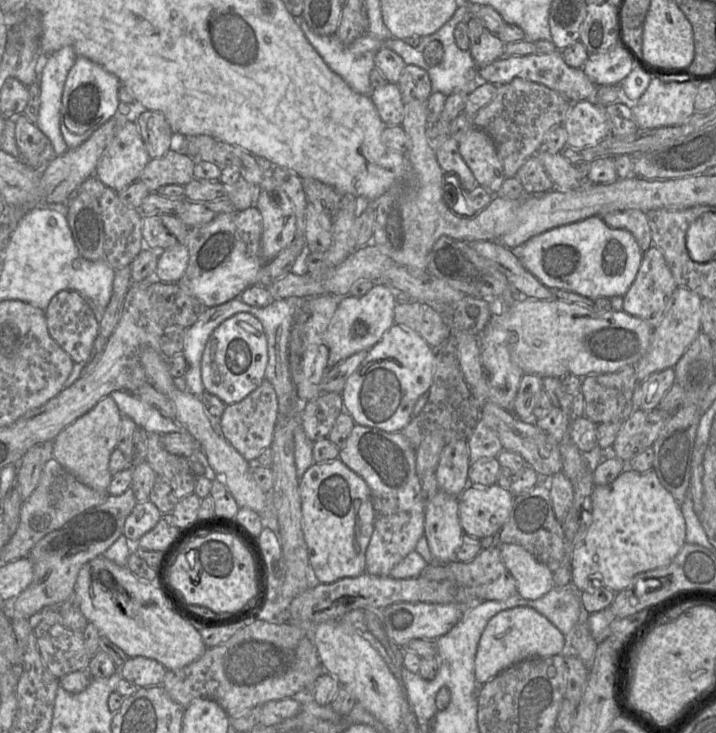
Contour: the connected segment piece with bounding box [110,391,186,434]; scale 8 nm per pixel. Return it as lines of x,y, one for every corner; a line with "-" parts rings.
115,391
110,397
117,404
123,417
132,419
148,434
186,433
175,420
163,417
158,410
142,402
132,392

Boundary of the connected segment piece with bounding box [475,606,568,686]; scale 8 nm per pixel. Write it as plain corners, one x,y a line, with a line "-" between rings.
520,606
503,610
489,620
481,635
475,658
476,682
482,686
518,662
566,653
567,649
568,637
535,609

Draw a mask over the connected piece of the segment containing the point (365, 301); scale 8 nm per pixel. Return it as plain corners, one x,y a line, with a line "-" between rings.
374,284
364,296
356,298
347,295
339,305
325,332
325,345
329,350
328,368
344,361
360,351
368,351
380,341
383,334
395,323
394,308
397,300
385,285

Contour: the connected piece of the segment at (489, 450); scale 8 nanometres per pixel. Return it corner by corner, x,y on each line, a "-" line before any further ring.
481,418
467,439
467,443
470,464
478,461
480,458
496,458
503,450
497,433

